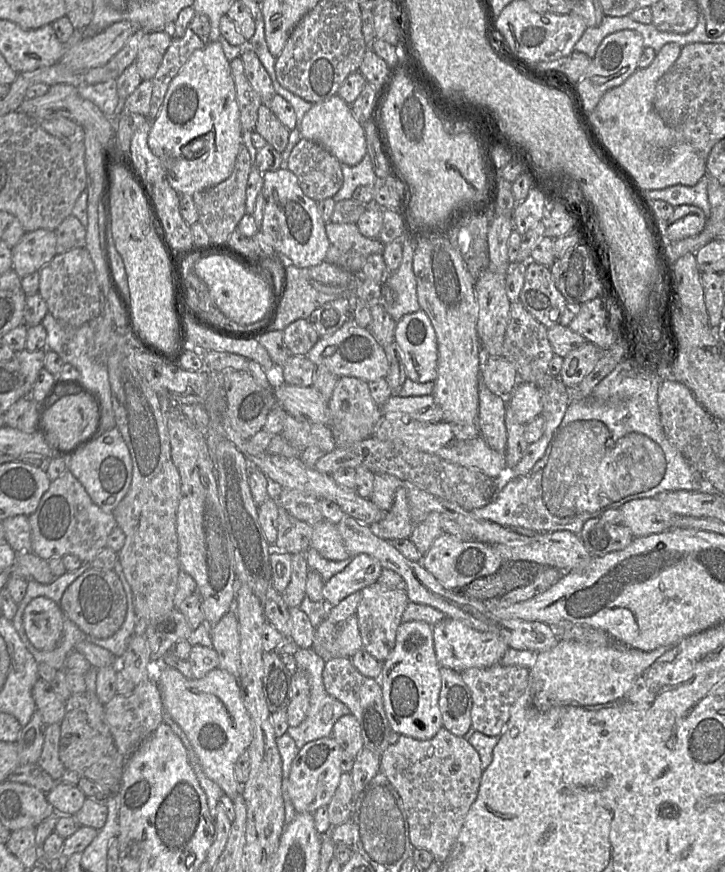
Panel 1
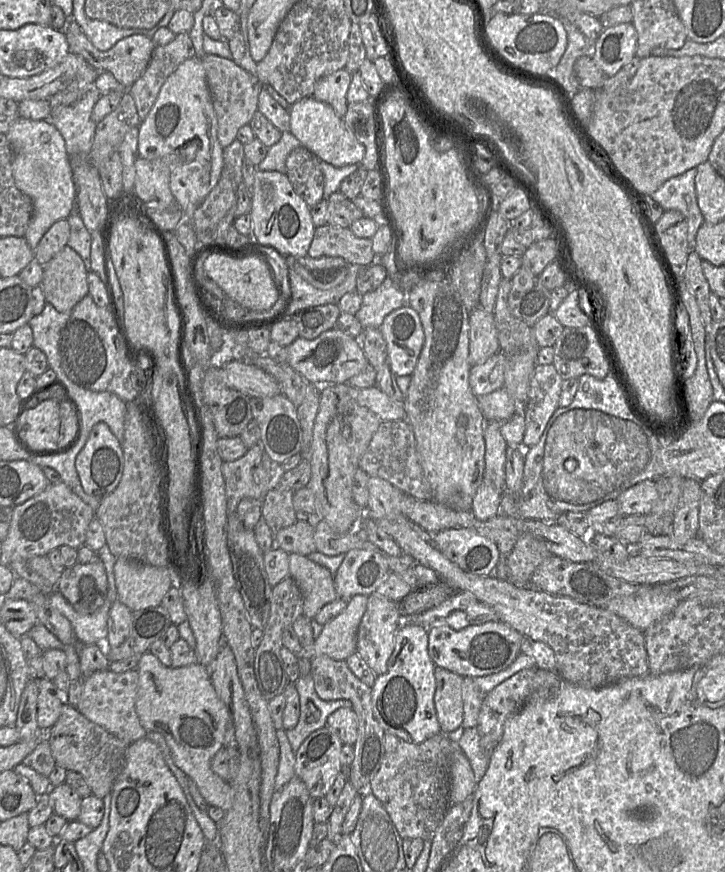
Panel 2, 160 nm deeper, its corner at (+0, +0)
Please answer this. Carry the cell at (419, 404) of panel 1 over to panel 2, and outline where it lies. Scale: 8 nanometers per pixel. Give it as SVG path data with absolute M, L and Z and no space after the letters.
M349 386L347 393L359 405L375 413L382 421L406 419L404 401L393 400L376 386L364 389Z

